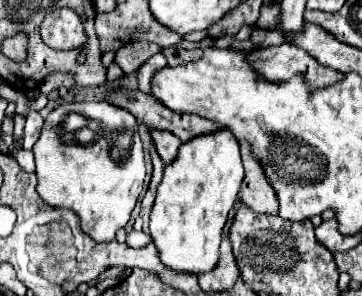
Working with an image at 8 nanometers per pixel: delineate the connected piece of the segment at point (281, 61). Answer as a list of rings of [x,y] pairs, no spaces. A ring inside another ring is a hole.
[[[288,42],[270,48],[254,48],[248,54],[248,60],[252,68],[270,82],[284,82],[294,74],[304,74],[310,86],[320,88],[342,80],[342,72],[324,68],[308,52]]]

